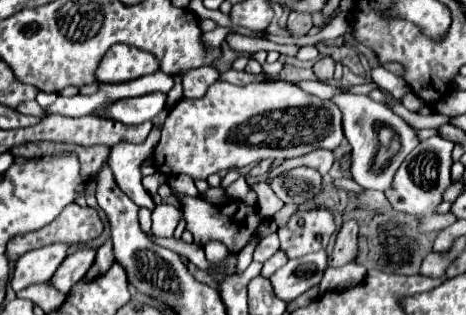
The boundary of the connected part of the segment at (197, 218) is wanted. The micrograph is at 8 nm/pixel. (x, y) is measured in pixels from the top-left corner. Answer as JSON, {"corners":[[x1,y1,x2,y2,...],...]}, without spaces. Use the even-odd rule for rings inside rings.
{"corners":[[200,197,184,199,184,219,186,219,186,229,194,235,194,243,198,247,204,247,210,241,220,241,232,255,240,253,248,245,248,241,258,233,258,227,268,221,264,215,260,215,256,205,248,205,240,199,230,201,226,205,212,205,202,201]]}

